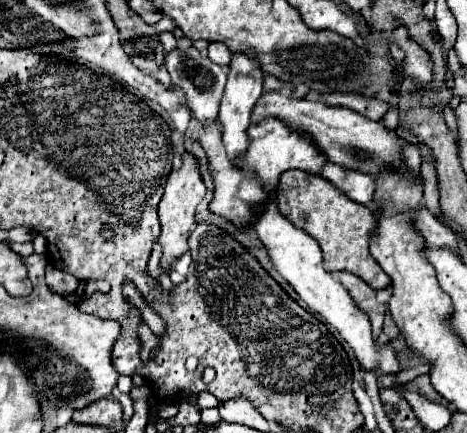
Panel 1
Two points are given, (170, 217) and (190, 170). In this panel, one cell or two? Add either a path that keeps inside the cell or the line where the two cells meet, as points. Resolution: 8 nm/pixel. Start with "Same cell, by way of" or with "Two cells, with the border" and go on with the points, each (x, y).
Same cell, by way of (183, 204)

